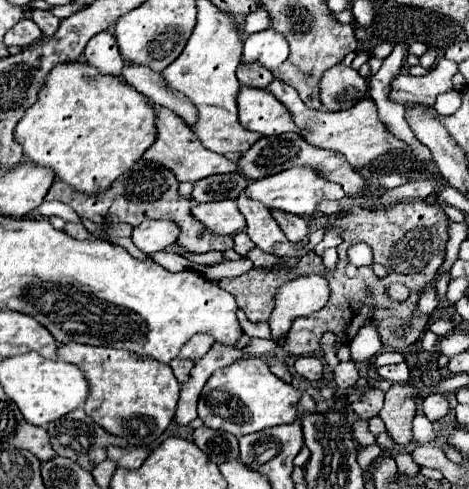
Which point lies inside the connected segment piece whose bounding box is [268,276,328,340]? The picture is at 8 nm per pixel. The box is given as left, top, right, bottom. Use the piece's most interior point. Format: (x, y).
(304, 295)

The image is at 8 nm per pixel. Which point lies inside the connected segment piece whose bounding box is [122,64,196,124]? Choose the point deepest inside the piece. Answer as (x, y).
(150, 83)

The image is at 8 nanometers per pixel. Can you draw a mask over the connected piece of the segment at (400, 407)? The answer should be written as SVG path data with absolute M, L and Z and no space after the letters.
M394 384L386 392L384 408L378 412L386 424L388 434L398 446L406 446L412 442L412 418L416 414L416 404L412 400L412 390L416 396L416 388Z

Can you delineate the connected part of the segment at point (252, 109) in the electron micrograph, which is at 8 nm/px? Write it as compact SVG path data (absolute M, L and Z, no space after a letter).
M242 86L238 92L238 112L240 124L262 136L278 136L296 130L288 110L268 90Z

